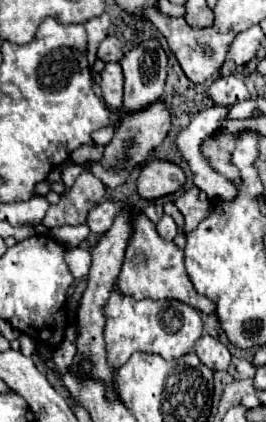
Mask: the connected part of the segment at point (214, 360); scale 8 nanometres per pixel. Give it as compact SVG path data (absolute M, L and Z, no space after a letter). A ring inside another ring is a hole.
M203 336L195 342L195 354L211 370L227 370L231 364L231 352L213 336Z

